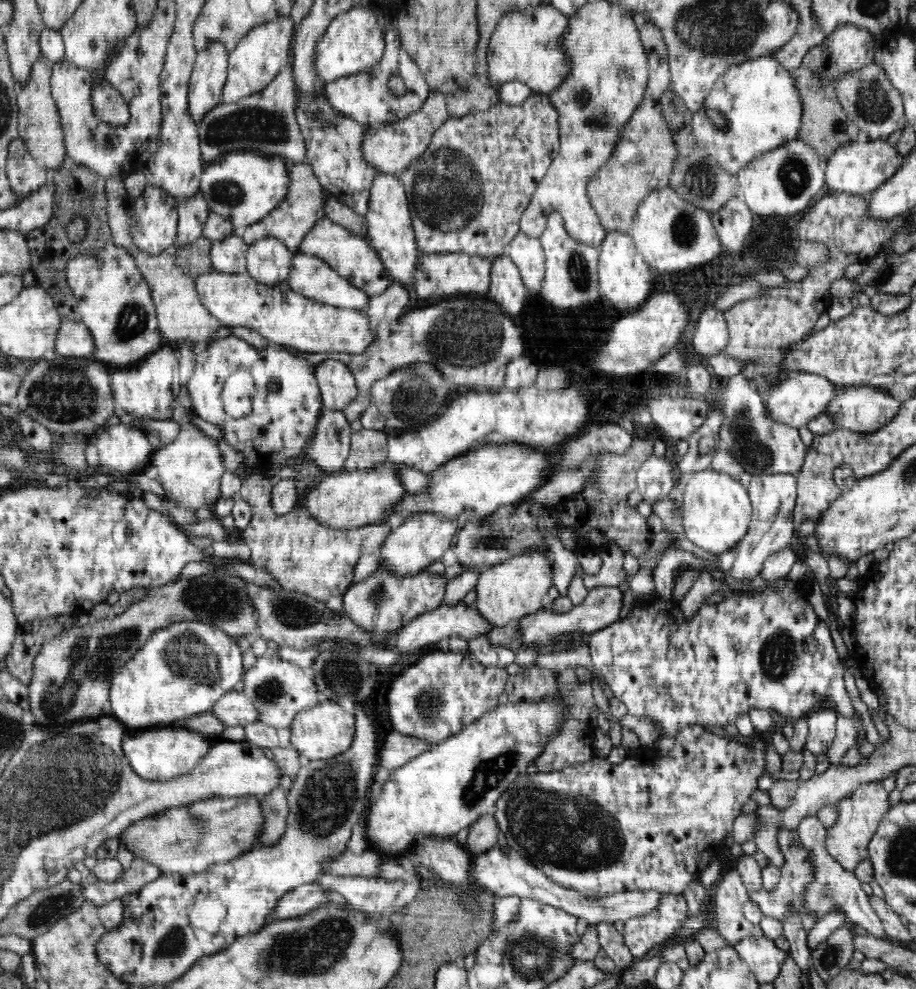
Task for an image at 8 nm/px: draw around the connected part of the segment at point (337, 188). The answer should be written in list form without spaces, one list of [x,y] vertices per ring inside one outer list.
[[[325,91],[300,94],[297,102],[297,121],[306,145],[306,160],[325,191],[357,214],[365,216],[369,210],[371,187],[379,170],[362,155],[365,126],[335,111],[325,97]]]

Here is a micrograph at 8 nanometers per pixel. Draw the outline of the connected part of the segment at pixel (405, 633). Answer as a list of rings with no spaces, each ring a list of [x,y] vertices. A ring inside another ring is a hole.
[[[461,600],[458,605],[453,607],[448,607],[446,603],[440,604],[436,610],[432,612],[426,612],[420,616],[416,616],[414,620],[410,620],[406,626],[402,626],[396,634],[390,636],[390,640],[386,640],[387,644],[384,651],[390,650],[394,652],[399,652],[401,654],[410,654],[415,652],[417,649],[421,649],[423,646],[431,645],[433,643],[438,643],[442,638],[449,636],[458,636],[468,639],[473,639],[474,637],[482,637],[486,632],[490,632],[492,626],[481,616],[475,605],[466,607],[466,603]]]

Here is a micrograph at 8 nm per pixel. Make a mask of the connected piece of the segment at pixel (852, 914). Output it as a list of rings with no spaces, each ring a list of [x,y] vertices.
[[[817,814],[805,816],[796,829],[798,835],[800,835],[800,841],[808,849],[808,857],[810,857],[810,861],[814,865],[812,882],[806,886],[806,892],[804,892],[804,907],[806,907],[806,911],[810,915],[820,918],[834,909],[840,909],[853,922],[864,927],[872,937],[878,939],[888,937],[880,917],[878,917],[874,909],[872,909],[872,905],[870,905],[869,896],[862,889],[853,871],[844,870],[844,867],[833,856],[829,855],[825,843],[827,828],[820,822]]]

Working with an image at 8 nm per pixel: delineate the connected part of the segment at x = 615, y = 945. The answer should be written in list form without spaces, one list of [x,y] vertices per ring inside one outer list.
[[[598,922],[596,935],[600,946],[607,952],[607,955],[614,960],[618,971],[622,972],[636,961],[635,956],[626,946],[623,934],[616,931],[614,922]]]

